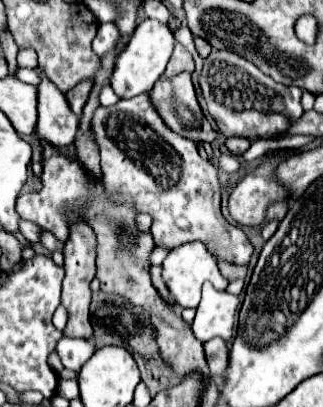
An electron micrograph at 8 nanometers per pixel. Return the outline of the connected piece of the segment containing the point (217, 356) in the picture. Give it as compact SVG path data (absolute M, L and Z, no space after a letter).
M215 337L205 343L205 355L207 355L207 365L211 369L211 377L221 383L225 369L229 365L229 347L221 337Z

